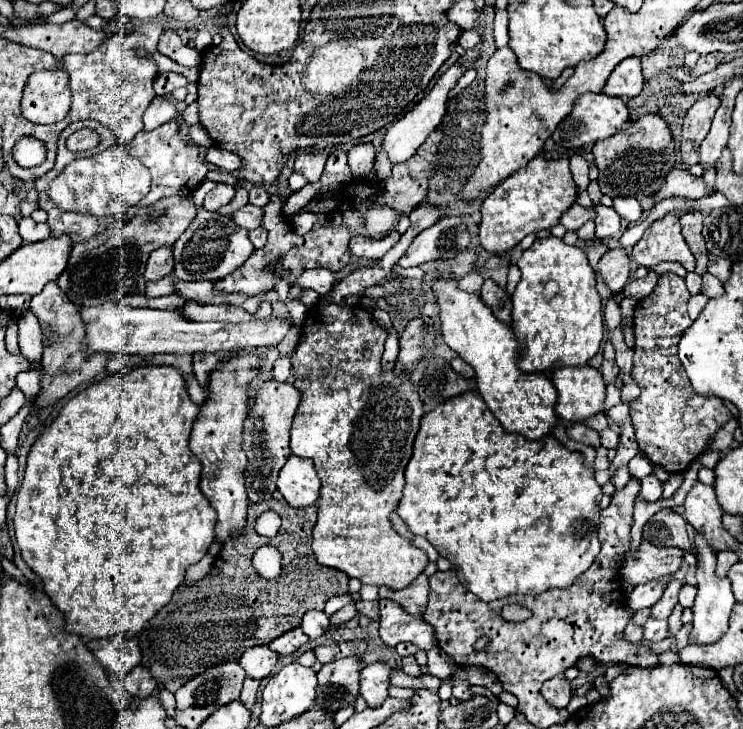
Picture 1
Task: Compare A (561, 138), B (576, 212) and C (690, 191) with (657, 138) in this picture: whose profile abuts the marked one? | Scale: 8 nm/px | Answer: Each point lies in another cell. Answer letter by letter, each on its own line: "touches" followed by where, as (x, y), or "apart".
A: touches (611, 135)
B: apart
C: touches (663, 181)

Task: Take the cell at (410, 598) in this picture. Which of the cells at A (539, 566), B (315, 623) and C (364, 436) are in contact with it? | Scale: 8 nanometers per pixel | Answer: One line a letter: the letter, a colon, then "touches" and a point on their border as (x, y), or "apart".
A: apart
B: apart
C: touches (404, 586)

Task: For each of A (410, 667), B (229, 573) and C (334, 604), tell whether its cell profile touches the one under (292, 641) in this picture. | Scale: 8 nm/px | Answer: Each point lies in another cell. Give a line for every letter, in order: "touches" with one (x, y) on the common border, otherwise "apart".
A: apart
B: touches (284, 633)
C: apart

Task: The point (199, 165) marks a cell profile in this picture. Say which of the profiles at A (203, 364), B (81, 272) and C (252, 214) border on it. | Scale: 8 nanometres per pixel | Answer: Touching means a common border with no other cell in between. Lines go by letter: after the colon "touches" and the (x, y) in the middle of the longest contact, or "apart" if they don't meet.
A: apart
B: touches (163, 197)
C: apart

